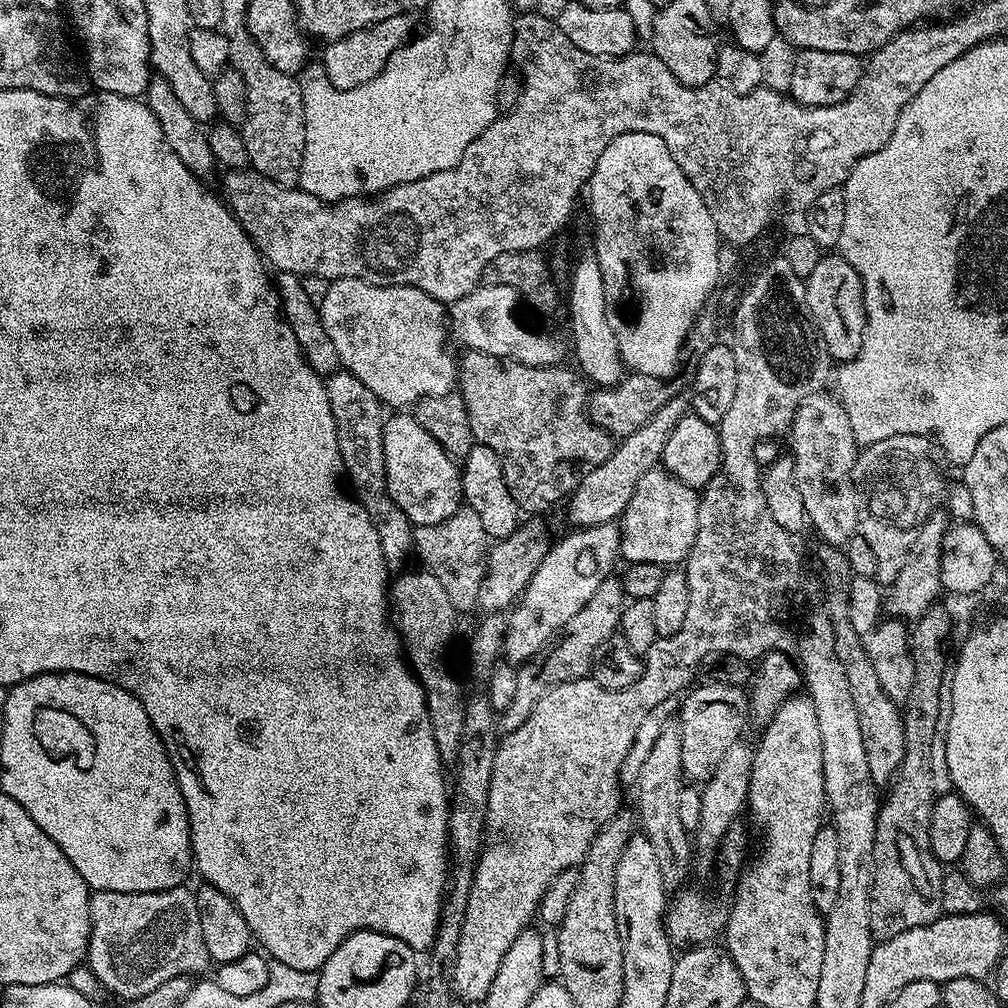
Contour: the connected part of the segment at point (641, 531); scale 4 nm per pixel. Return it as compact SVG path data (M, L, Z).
M663 467L650 469L638 481L624 515L619 517L620 556L626 558L628 564L654 562L676 566L687 561L688 551L694 546L696 511L699 505L697 489L670 475Z

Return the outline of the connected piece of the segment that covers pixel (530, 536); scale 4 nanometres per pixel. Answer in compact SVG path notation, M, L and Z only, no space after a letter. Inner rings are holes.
M528 518L517 526L509 536L495 541L489 547L488 566L484 570L482 590L478 590L478 602L476 603L476 608L481 613L501 613L504 609L516 603L520 593L530 582L530 578L534 578L542 558L546 558L548 553L550 540L540 536L543 532L544 524L540 521L540 518Z

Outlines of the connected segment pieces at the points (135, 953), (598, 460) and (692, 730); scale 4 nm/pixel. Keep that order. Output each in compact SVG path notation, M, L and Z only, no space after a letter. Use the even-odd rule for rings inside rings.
M188 886L179 888L171 888L170 890L158 890L157 892L92 892L89 895L90 902L90 922L92 929L90 930L90 942L88 943L88 955L86 957L87 967L92 967L92 972L96 975L96 980L104 988L109 988L116 996L124 996L125 1001L135 1000L142 994L150 994L150 990L154 990L154 986L162 986L162 982L166 982L175 976L192 976L200 974L204 967L209 967L208 951L206 950L206 942L202 942L202 925L198 922L198 902L196 901L195 891Z
M465 351L458 360L458 392L464 397L466 402L466 414L470 418L470 430L472 431L472 439L477 444L485 444L490 446L490 450L494 450L494 454L498 454L500 465L502 466L502 474L506 478L506 486L510 486L510 494L514 498L514 502L518 507L528 514L540 514L543 508L551 506L555 500L563 501L565 497L571 494L580 484L580 479L588 473L591 468L602 466L602 462L606 462L606 458L612 456L614 447L614 438L606 430L602 430L596 424L592 423L592 419L588 417L588 394L589 385L575 371L567 372L564 366L553 366L551 368L535 368L534 366L526 366L522 362L514 362L507 360L501 356L494 354L482 354L481 352Z
M704 684L701 688L695 688L683 697L684 704L682 700L679 705L678 723L682 734L684 775L689 781L703 782L711 778L714 770L718 770L718 762L722 762L726 750L730 750L730 746L734 746L734 742L745 735L744 723L749 723L750 717L748 698L743 687L740 689L732 684Z

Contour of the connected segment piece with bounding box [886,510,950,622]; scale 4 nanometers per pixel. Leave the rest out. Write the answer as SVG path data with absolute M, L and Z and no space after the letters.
M934 510L922 522L922 530L918 530L918 538L914 538L914 546L910 546L906 554L906 562L902 570L898 570L898 578L886 588L886 612L889 617L911 622L931 608L941 599L944 583L942 582L942 538L948 533L950 517L947 511Z

